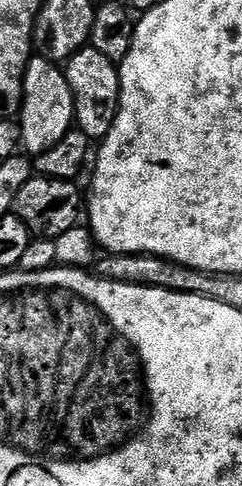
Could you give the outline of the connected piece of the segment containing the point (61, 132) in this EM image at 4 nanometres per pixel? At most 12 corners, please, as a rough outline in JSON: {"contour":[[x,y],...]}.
{"contour":[[32,57],[17,138],[31,156],[72,133],[66,73]]}

